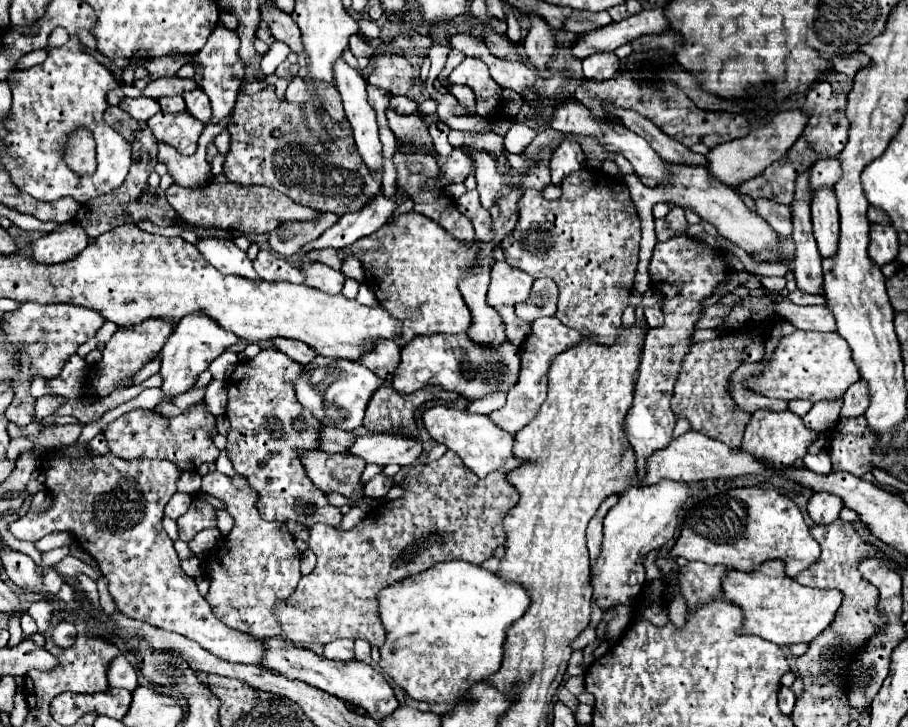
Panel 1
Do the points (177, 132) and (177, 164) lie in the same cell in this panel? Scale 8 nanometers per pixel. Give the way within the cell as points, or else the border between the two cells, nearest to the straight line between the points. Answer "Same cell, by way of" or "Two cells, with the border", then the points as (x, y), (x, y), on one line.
Two cells, with the border (158, 141), (173, 146), (184, 156), (194, 155), (205, 125)

